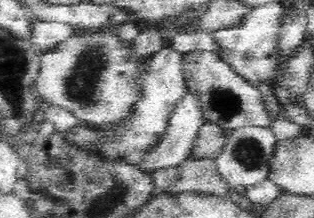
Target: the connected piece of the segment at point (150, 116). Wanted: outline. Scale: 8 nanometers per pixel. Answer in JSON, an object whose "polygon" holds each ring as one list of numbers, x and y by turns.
{"polygon":[[164,41,162,49,159,49,151,57,150,73,139,77,144,97,138,104,138,108,135,109,135,113,131,115,131,119,127,119,127,123,121,123,119,127,113,125,113,127,107,127,107,129,92,129,92,127,79,123,73,127,72,131,67,131,69,142,81,144,85,148,95,148,108,161,113,161,113,159,119,161,119,159,126,159,127,155,133,151,145,151,158,140,158,137,166,128,170,111,185,93,184,53,179,53,177,49,171,47,169,41]]}

